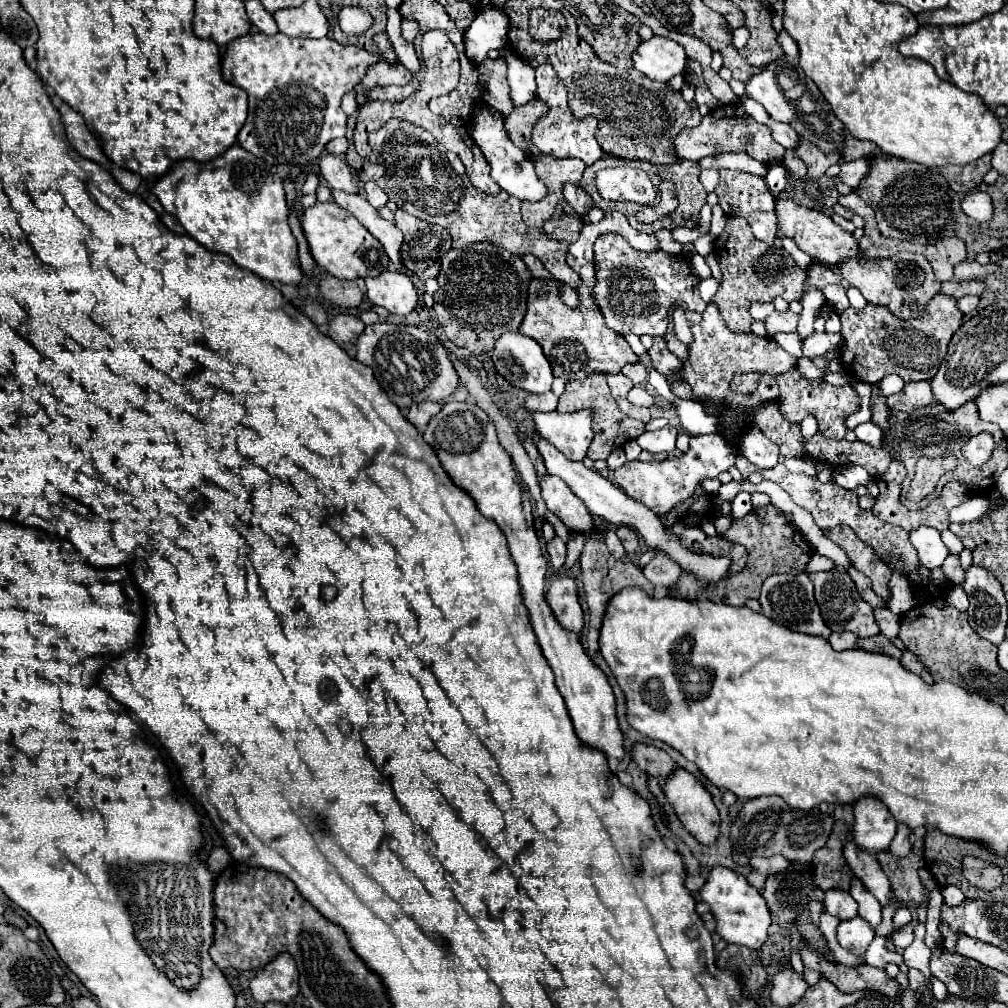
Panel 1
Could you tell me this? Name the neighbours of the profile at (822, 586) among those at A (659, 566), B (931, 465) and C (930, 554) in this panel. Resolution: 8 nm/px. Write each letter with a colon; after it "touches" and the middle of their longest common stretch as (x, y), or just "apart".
A: apart
B: apart
C: apart

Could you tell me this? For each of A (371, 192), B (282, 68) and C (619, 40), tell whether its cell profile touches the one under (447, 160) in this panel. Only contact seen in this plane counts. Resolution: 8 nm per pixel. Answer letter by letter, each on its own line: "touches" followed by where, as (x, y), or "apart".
A: touches (378, 186)
B: touches (346, 126)
C: apart

